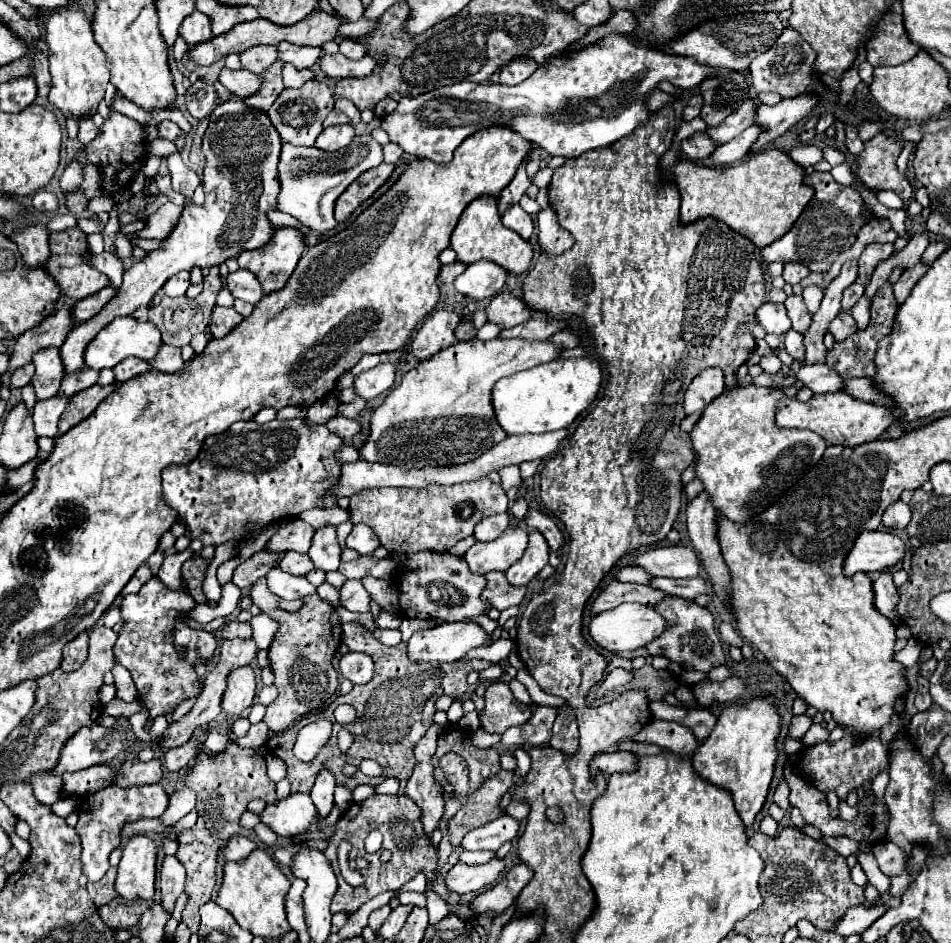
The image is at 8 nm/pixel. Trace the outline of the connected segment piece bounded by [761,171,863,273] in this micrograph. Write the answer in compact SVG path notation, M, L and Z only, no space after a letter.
M817 173L805 177L805 183L809 183L815 189L813 201L805 207L801 217L795 221L789 233L785 233L781 239L773 241L769 247L761 249L763 261L801 261L811 271L823 273L831 267L831 263L837 259L837 255L843 249L849 249L855 243L855 237L859 229L863 227L861 207L863 199L857 189L839 185L829 173Z

